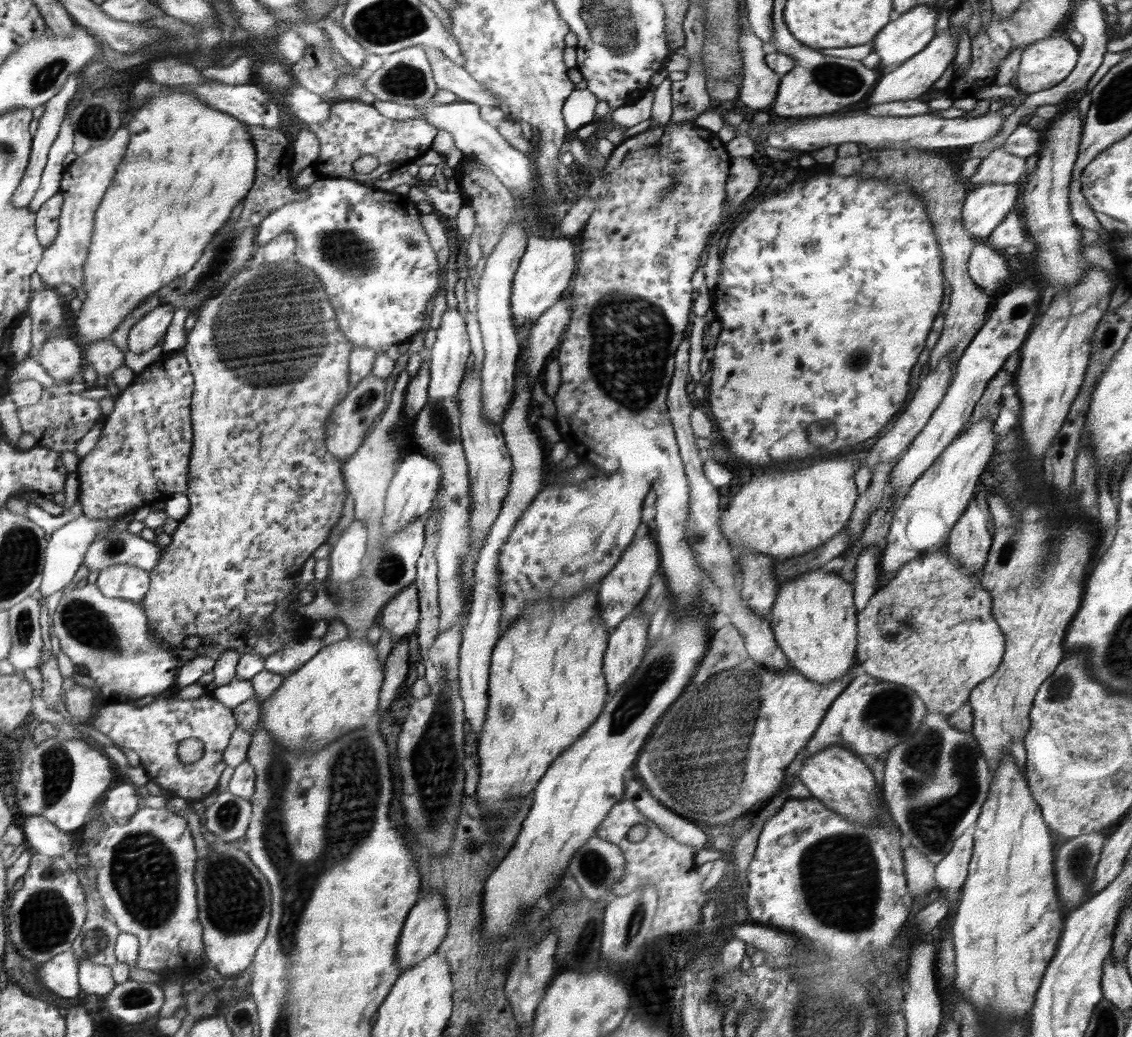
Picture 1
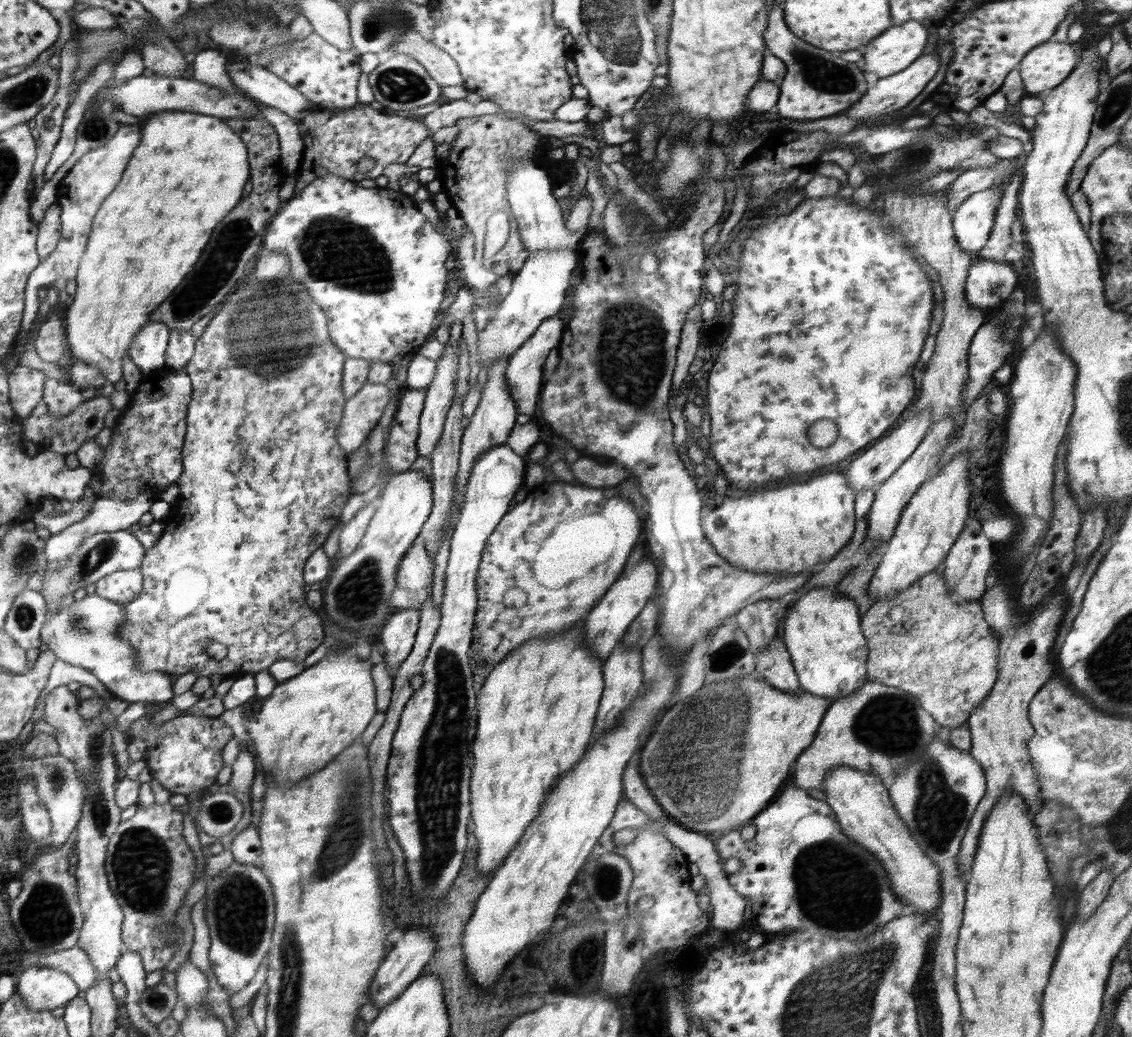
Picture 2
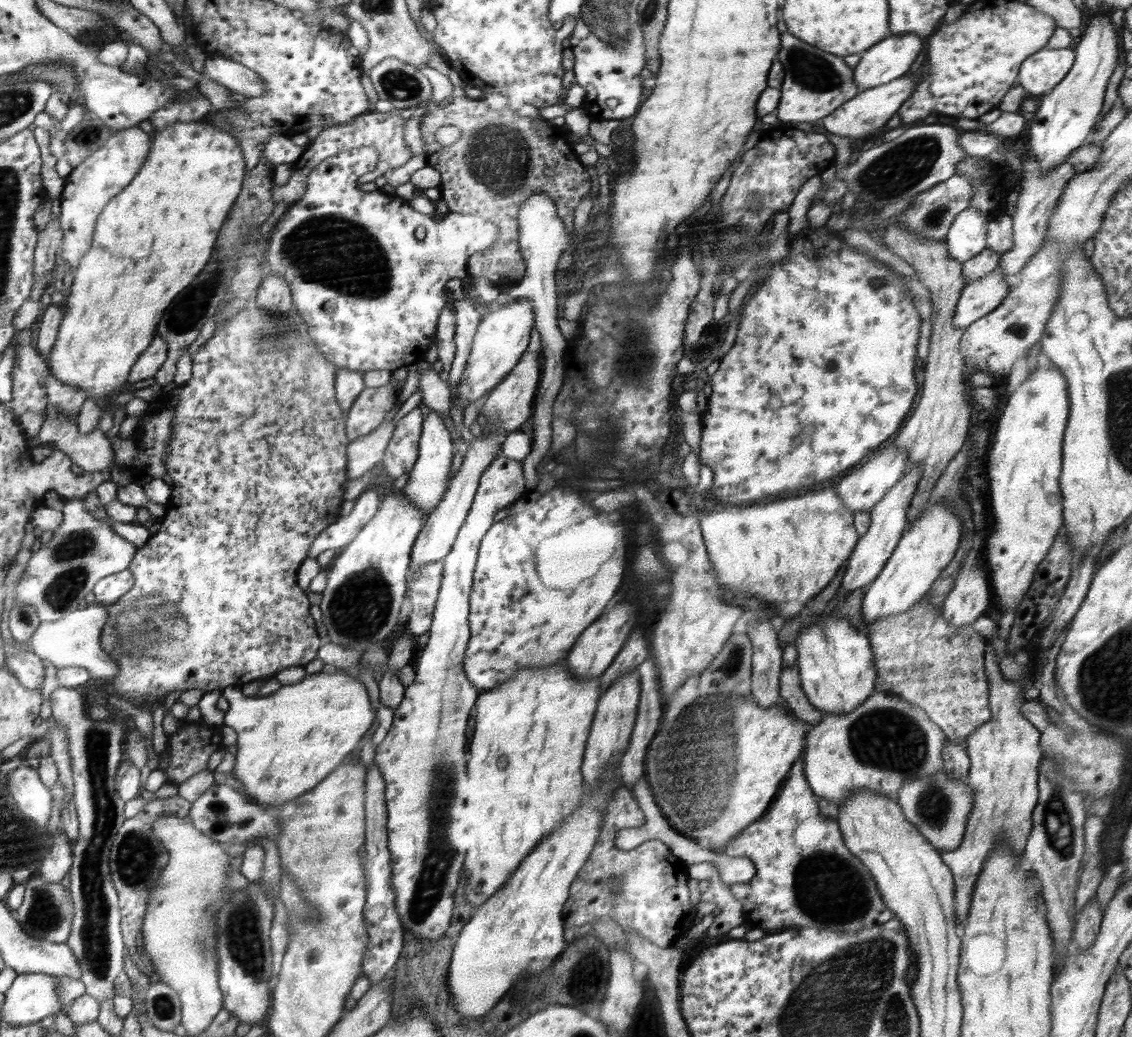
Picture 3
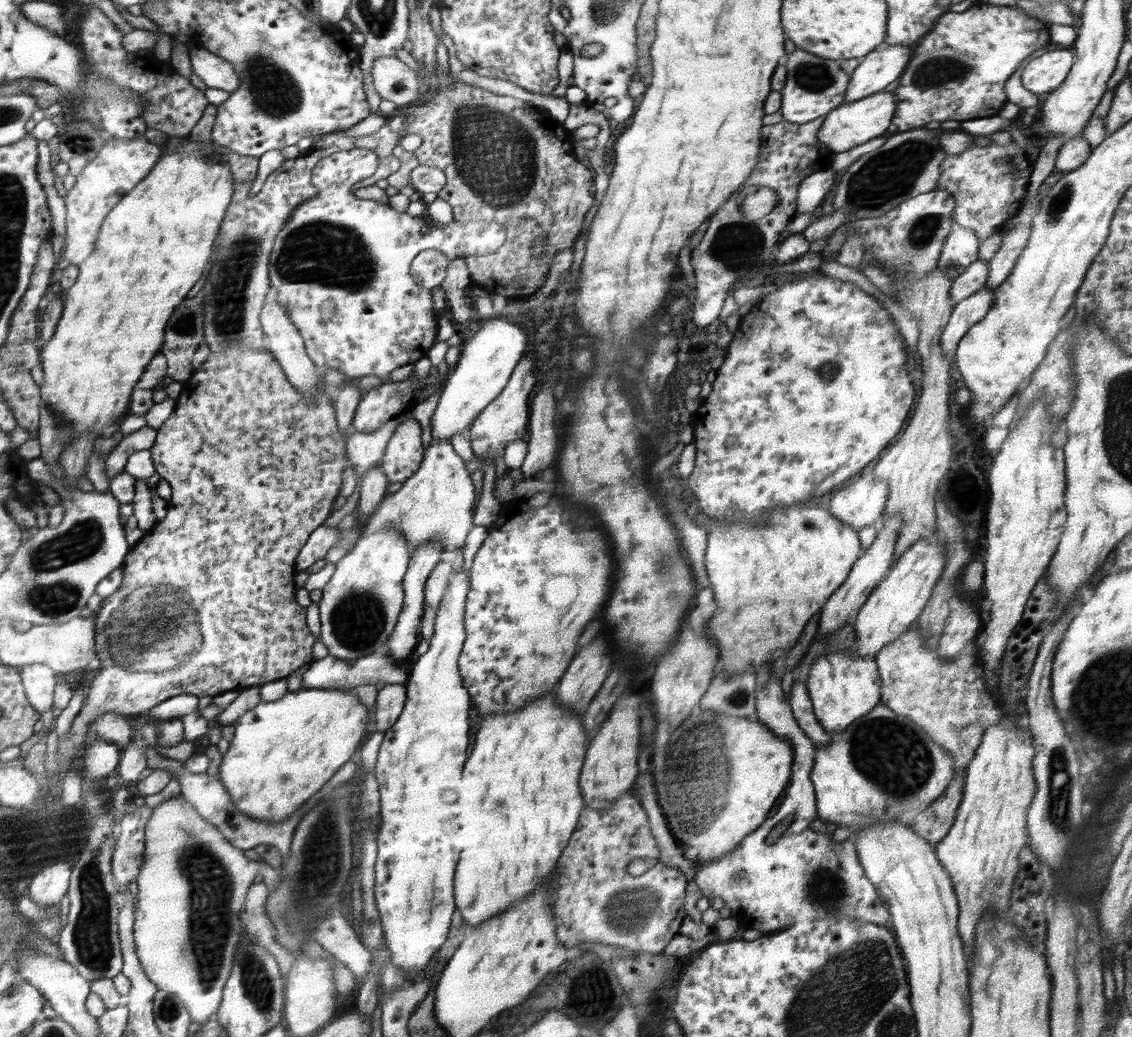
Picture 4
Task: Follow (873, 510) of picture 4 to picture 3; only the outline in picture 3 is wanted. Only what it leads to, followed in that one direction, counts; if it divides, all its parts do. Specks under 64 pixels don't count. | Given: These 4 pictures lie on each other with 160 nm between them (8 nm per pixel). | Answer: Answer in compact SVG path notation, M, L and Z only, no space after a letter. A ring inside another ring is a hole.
M893 445L875 452L874 456L868 457L858 468L852 468L848 475L835 486L838 496L844 501L846 508L849 508L854 514L859 510L871 510L886 496L886 493L892 488L905 472L905 462L907 452L897 450Z

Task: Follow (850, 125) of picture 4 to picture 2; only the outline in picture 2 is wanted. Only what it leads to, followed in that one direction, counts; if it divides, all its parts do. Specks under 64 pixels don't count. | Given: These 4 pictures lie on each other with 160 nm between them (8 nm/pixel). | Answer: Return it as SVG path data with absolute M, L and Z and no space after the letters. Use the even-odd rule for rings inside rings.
M938 50L926 55L922 54L904 70L886 76L886 78L880 78L878 84L874 84L870 88L870 92L865 92L866 96L862 96L862 100L858 99L858 104L854 104L854 108L850 108L850 112L843 112L843 114L850 116L850 118L856 118L856 120L862 120L862 122L874 122L874 120L878 120L878 110L880 110L880 114L888 114L888 112L905 108L934 78L938 68L940 68Z

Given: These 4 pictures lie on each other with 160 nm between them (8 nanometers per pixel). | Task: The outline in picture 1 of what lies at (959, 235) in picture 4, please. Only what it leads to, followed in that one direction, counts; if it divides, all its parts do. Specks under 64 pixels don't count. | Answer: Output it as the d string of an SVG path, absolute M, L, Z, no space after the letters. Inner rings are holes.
M989 182L980 184L968 191L962 210L963 227L976 241L987 243L987 238L999 225L1001 220L1012 210L1020 207L1023 183L1006 184L1005 182Z

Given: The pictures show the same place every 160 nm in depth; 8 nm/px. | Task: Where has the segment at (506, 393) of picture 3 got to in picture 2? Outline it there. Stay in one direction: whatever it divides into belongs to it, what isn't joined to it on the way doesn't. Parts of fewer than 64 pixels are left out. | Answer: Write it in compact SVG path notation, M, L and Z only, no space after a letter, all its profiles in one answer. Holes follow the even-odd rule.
M556 314L550 316L537 328L533 336L510 358L508 368L505 370L506 382L510 391L512 400L517 404L518 415L530 415L530 412L536 410L538 404L538 394L542 390L542 366L544 366L544 356L550 354L550 350L561 342L565 322Z

